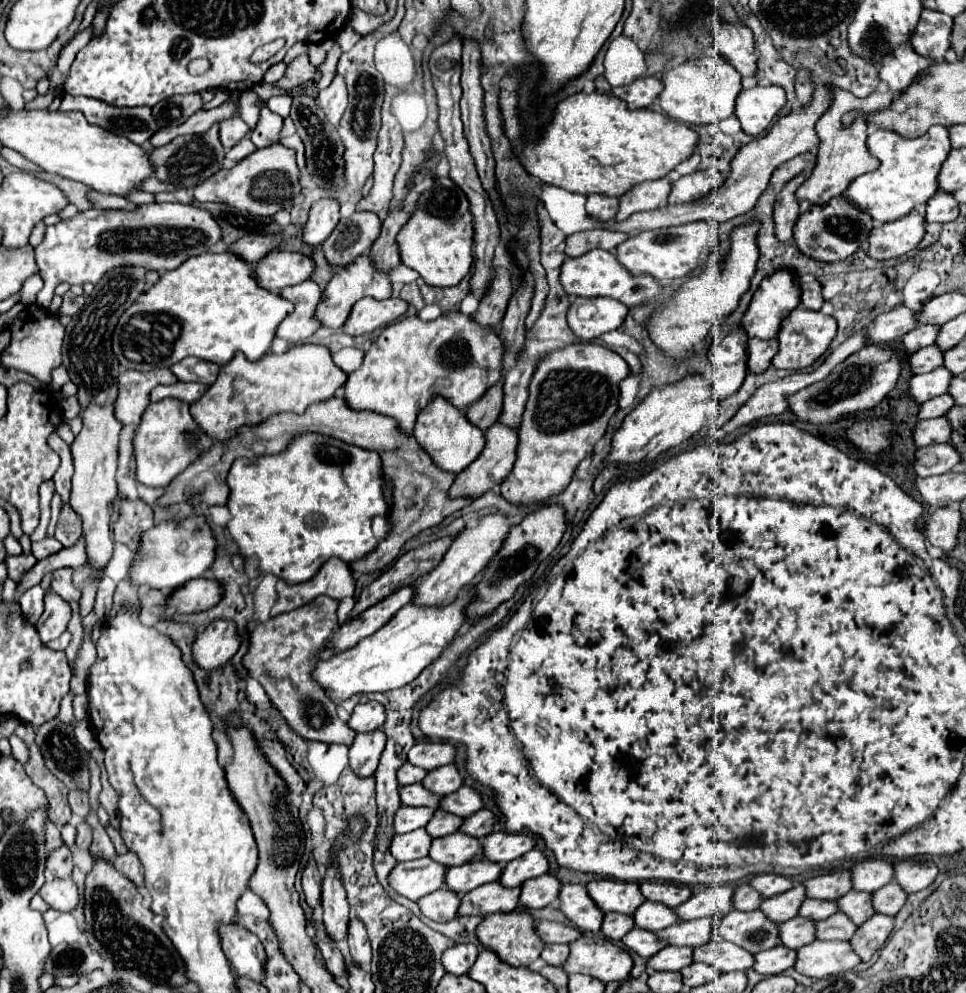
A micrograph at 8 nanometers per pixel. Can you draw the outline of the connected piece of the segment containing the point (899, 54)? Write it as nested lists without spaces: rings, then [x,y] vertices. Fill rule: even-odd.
[[[902,43],[884,55],[880,65],[880,79],[886,81],[894,93],[902,93],[914,81],[914,77],[928,67],[928,61],[916,55],[908,43]]]

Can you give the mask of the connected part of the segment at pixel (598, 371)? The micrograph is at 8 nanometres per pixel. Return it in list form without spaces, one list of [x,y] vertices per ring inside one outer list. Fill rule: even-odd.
[[[572,343],[548,353],[530,381],[530,397],[518,429],[516,463],[510,479],[500,485],[502,497],[520,505],[540,505],[562,493],[580,461],[592,455],[610,417],[618,409],[618,383],[628,375],[626,361],[596,343]]]

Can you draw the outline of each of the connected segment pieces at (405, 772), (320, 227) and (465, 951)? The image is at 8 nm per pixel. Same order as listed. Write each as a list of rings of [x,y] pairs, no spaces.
[[[404,763],[400,769],[398,769],[398,783],[402,785],[412,785],[412,783],[420,783],[424,777],[428,775],[428,771],[412,765],[412,763]]]
[[[320,199],[318,203],[314,203],[310,209],[310,219],[302,233],[302,241],[310,247],[322,245],[326,241],[326,237],[338,225],[338,219],[340,219],[338,211],[340,211],[340,207],[334,199]]]
[[[454,945],[450,949],[444,951],[442,955],[442,965],[448,973],[468,973],[470,967],[474,965],[478,955],[478,947],[476,945]]]

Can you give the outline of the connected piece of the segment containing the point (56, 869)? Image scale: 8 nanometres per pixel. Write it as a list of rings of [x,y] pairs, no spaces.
[[[66,845],[62,847],[56,847],[50,855],[48,855],[48,861],[46,861],[46,869],[50,871],[52,877],[70,877],[72,873],[72,855],[70,855],[70,849]]]

